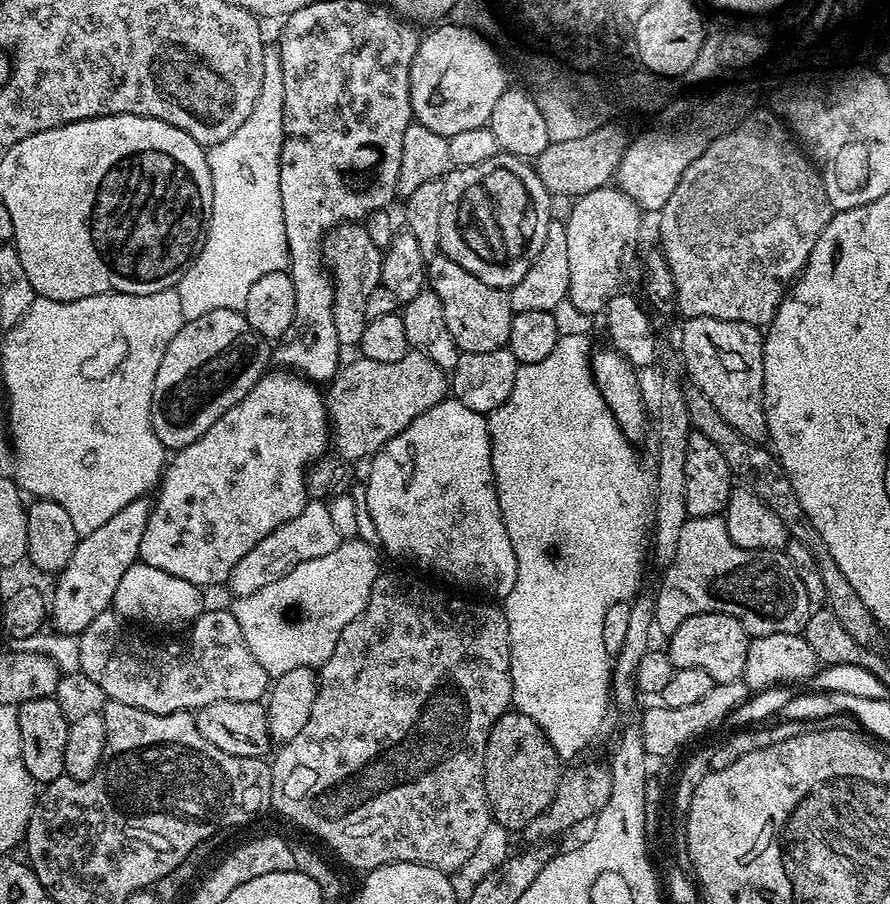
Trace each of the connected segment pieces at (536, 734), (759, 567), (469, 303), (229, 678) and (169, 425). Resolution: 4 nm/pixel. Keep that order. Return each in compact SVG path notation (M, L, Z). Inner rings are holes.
M515 710L502 713L490 730L484 751L482 783L491 819L510 832L521 831L548 808L561 771L559 754L531 718Z
M723 515L689 518L678 537L678 554L674 554L670 567L663 569L662 576L664 581L660 584L660 593L654 599L654 624L664 634L678 630L686 618L711 612L734 618L752 638L770 634L800 634L808 621L810 605L806 586L802 586L802 578L798 578L787 551L739 548L730 538Z
M443 254L432 259L426 264L430 291L438 298L438 302L442 302L446 330L452 335L457 348L461 352L489 352L505 347L510 338L514 315L508 301L508 292L502 288L486 286L486 282L474 278L474 274L462 270L462 266Z
M109 610L97 614L94 622L90 622L87 630L81 632L78 637L79 671L84 672L94 682L98 682L98 686L102 686L107 699L126 702L126 706L138 706L154 714L170 714L171 712L192 712L219 700L254 704L263 701L269 691L268 672L246 646L242 630L231 611L201 611L200 615L191 621L187 629L188 636L182 637L181 640L151 640L150 637L143 636L132 628L135 627L129 626L115 611Z
M210 310L210 314L184 320L181 325L173 331L162 354L150 402L152 429L168 450L193 444L197 433L238 403L265 371L261 337L248 325L243 311Z

